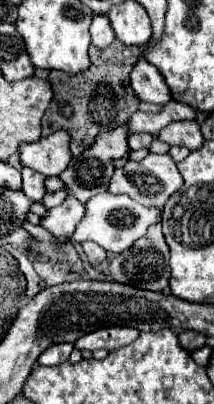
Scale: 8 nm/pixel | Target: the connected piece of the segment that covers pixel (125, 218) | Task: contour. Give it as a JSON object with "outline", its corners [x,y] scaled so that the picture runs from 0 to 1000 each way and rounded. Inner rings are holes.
{"outline":[[[472,475],[472,480],[435,485],[407,500],[407,525],[397,525],[388,545],[360,554],[350,574],[322,584],[322,599],[435,594],[463,609],[481,609],[500,624],[556,629],[575,619],[603,619],[659,584],[678,584],[687,564],[706,554],[743,550],[743,535],[752,535],[743,515],[724,515],[724,510],[659,510],[650,500],[603,490],[593,480],[537,485],[519,475]]]}

